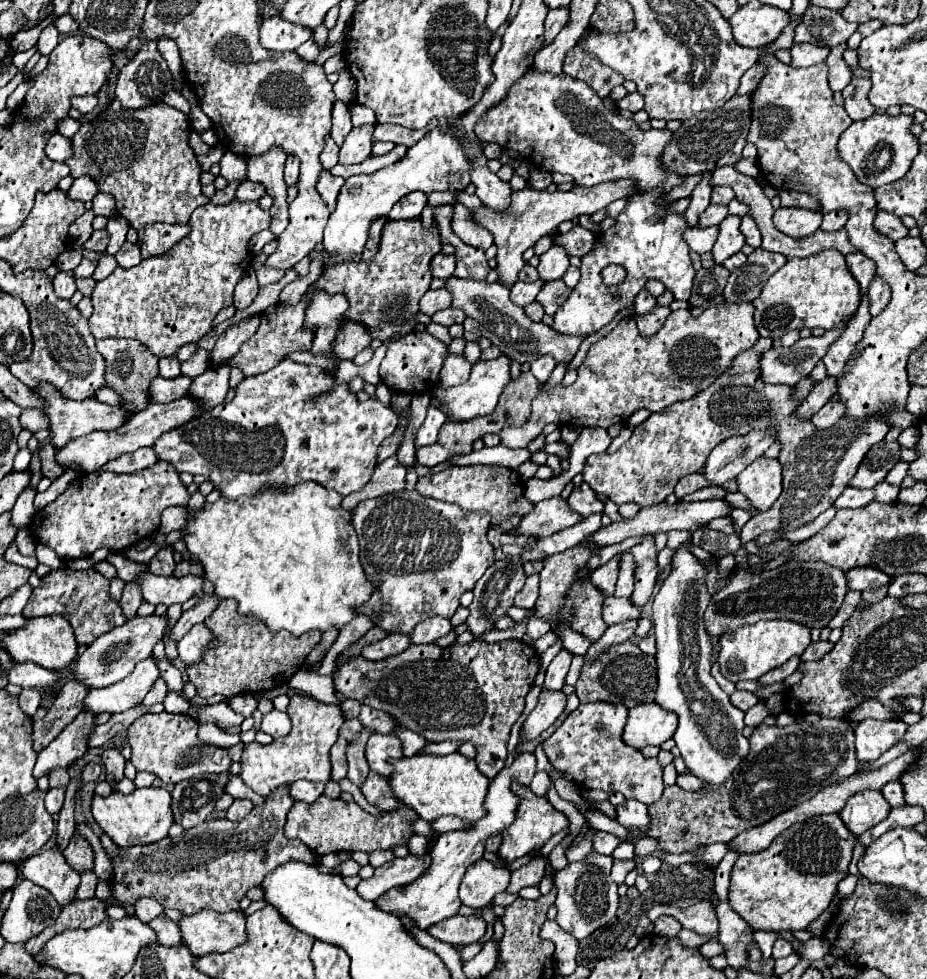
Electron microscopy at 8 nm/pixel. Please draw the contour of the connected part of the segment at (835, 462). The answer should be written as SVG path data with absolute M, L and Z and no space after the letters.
M754 350L744 352L742 356L738 356L738 360L734 360L734 368L730 368L730 372L724 372L710 388L702 390L698 396L694 396L690 400L672 404L664 412L652 414L646 422L642 422L640 426L634 428L632 438L626 444L622 444L614 454L608 454L608 452L592 454L586 458L584 470L582 470L584 482L594 492L608 496L616 506L626 504L626 502L634 502L638 506L654 506L654 504L662 504L674 492L674 486L678 484L680 478L684 478L686 474L692 474L692 472L700 472L706 464L706 458L714 450L714 446L720 444L722 440L736 436L736 434L748 434L750 430L766 430L766 428L776 426L776 442L780 442L778 462L782 464L784 490L782 490L782 496L776 500L776 504L768 512L754 514L744 524L744 528L740 532L740 548L736 552L736 566L744 568L748 572L756 572L756 574L762 572L762 568L752 566L748 562L750 552L744 548L746 542L758 538L766 530L782 530L782 532L796 530L796 528L816 520L818 514L822 514L826 508L830 508L836 502L836 498L842 494L842 490L848 486L850 478L856 474L858 464L862 462L864 454L876 442L882 442L884 436L888 434L890 414L892 414L892 408L886 408L884 412L872 414L864 422L842 418L832 428L818 430L818 428L814 428L814 424L810 420L798 418L800 402L794 398L792 386L766 384L760 380L760 358L762 358L760 352L754 352Z

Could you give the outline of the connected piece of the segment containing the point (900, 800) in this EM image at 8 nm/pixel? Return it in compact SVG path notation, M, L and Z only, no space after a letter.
M888 782L882 788L884 798L888 800L890 806L902 806L904 804L904 792L902 792L902 784L900 782Z

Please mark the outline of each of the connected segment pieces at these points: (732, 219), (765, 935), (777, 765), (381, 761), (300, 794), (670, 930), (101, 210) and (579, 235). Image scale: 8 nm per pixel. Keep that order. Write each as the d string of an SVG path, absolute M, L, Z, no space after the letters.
M728 216L726 220L722 220L718 240L716 240L714 248L712 248L712 256L714 256L716 264L722 264L722 260L726 260L732 254L742 250L744 236L742 236L738 226L740 226L740 218L738 216Z
M760 930L754 932L754 941L758 944L763 954L761 963L764 963L771 957L774 942L776 942L778 938L779 934L776 932L764 932Z
M818 718L814 722L794 722L790 726L760 724L750 736L750 754L738 764L722 784L706 784L696 792L668 786L658 802L648 806L650 826L646 830L628 828L628 838L648 836L658 840L658 848L682 854L696 846L730 842L742 828L764 824L766 820L810 800L824 786L842 776L858 772L854 756L854 728L848 720Z
M374 734L366 744L366 760L372 772L380 776L390 776L390 760L402 758L402 744L398 736Z
M298 780L290 786L290 794L294 800L302 802L314 802L318 796L322 796L324 784L322 782L308 782L308 780Z
M660 916L660 918L654 922L654 932L656 932L658 936L674 938L680 930L682 930L682 926L680 926L678 920L674 920L672 916Z
M98 194L92 200L92 210L96 216L112 216L114 214L114 196L110 194Z
M574 226L570 232L562 234L562 232L556 232L556 234L550 234L552 242L556 246L562 246L570 256L586 256L594 250L594 236L590 230L584 230L582 226Z

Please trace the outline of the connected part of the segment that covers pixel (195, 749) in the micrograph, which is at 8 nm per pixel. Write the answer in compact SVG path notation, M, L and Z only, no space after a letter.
M144 714L128 728L128 744L132 748L130 762L136 766L136 770L156 774L164 784L176 784L200 774L230 772L232 760L228 756L228 750L204 744L196 734L198 730L194 726L194 718L190 718L188 714Z

